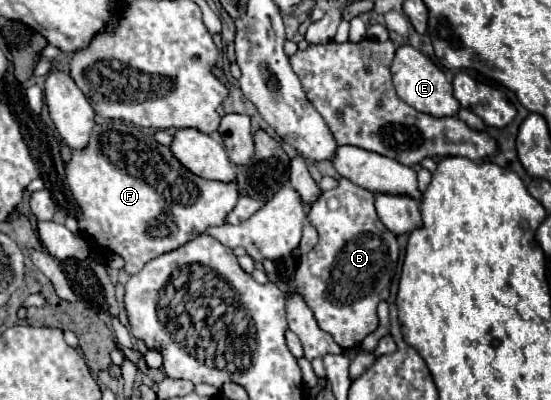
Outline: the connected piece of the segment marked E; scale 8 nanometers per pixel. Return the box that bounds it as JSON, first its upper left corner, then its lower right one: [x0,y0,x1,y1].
[392,46,460,118]

